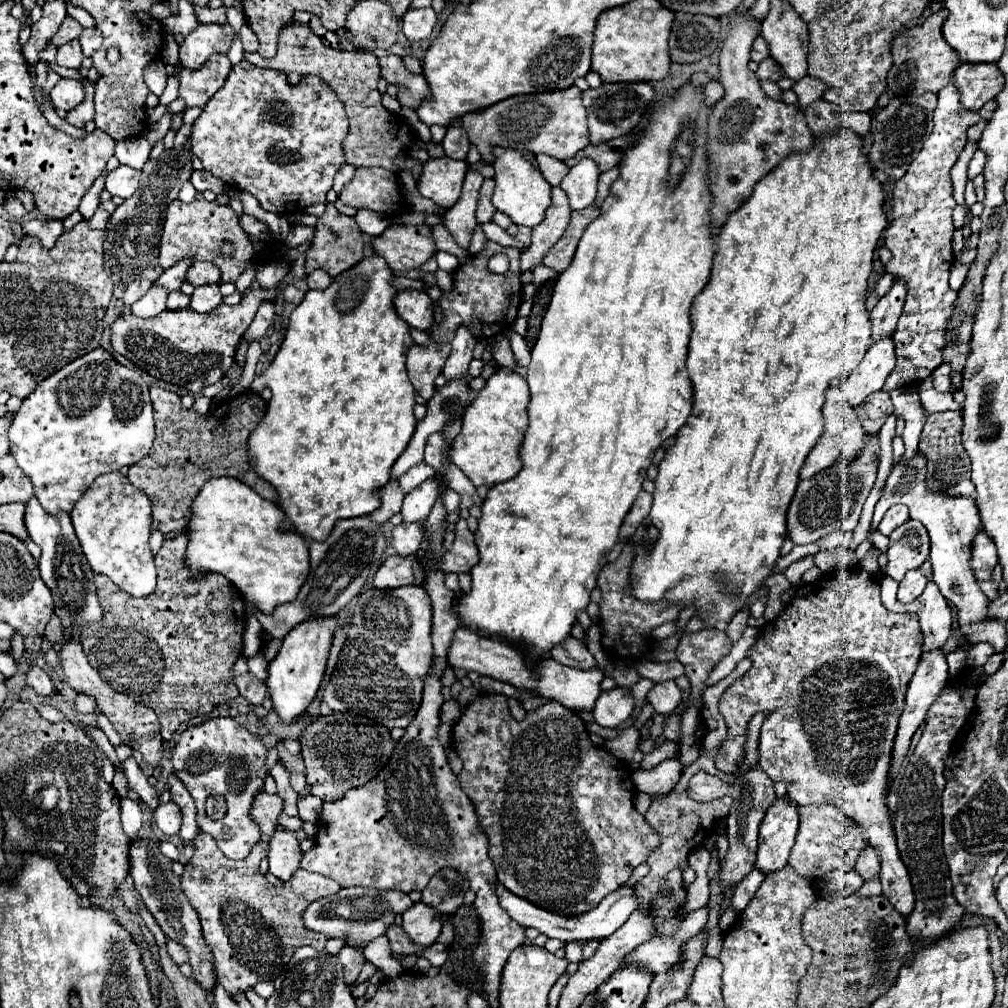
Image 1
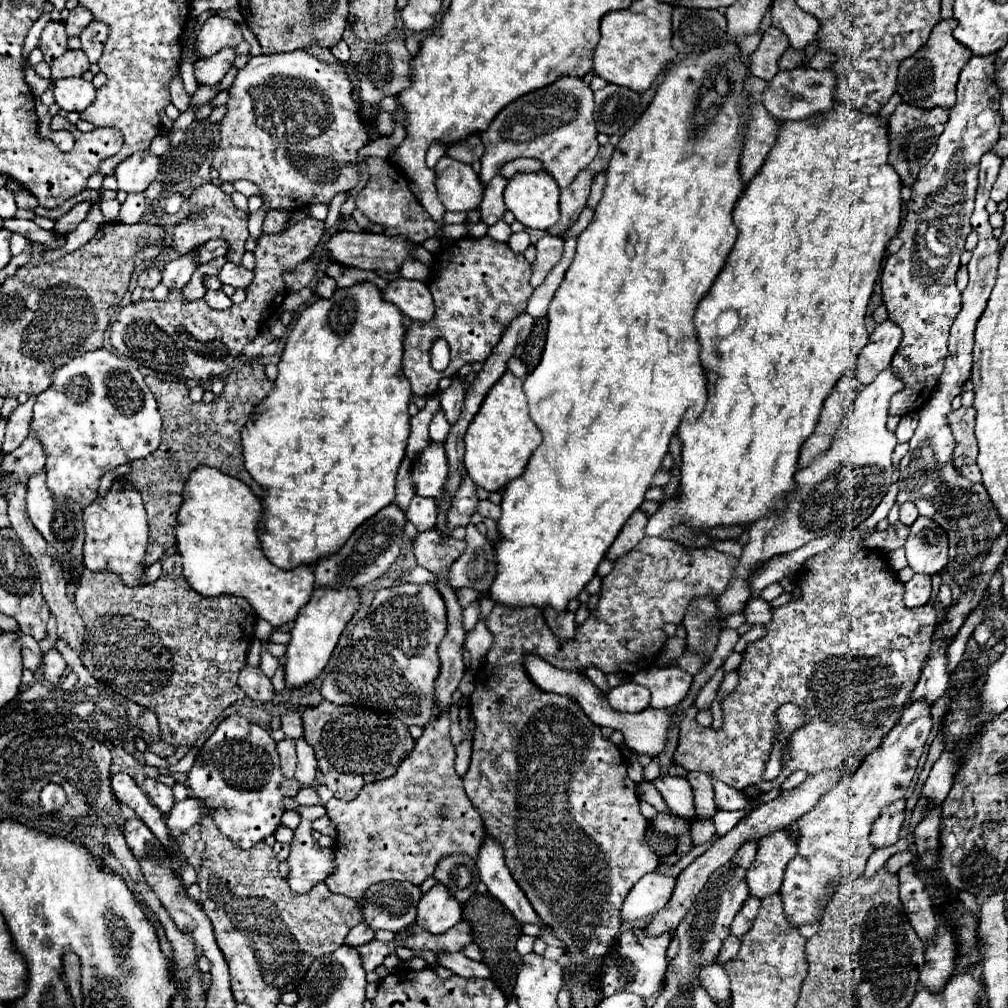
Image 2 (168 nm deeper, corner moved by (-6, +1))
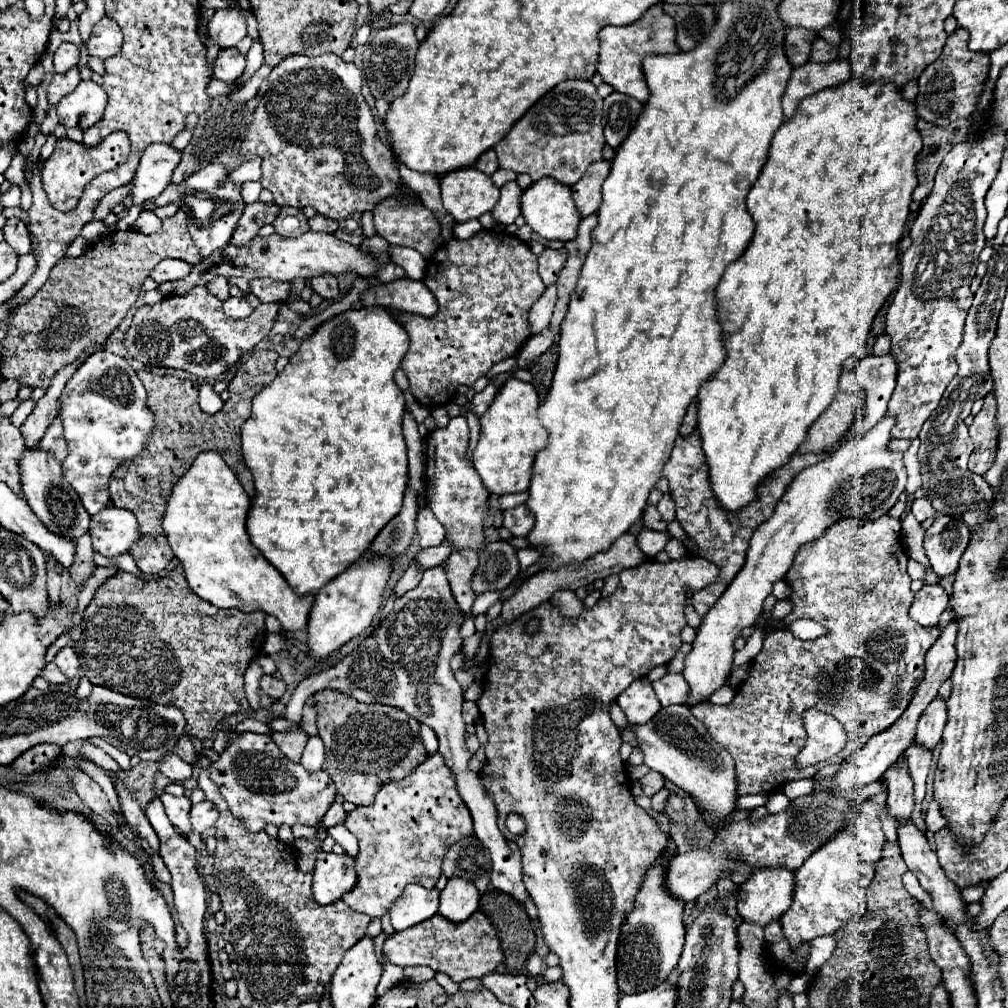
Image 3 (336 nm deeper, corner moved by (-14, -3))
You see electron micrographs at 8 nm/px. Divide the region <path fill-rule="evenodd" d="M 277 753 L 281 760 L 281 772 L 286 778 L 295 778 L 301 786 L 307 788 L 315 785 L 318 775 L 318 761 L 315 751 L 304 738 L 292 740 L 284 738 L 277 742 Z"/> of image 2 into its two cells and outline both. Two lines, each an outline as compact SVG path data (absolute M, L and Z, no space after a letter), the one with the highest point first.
M284 738L277 742L277 753L281 760L281 772L286 778L295 778L297 766L297 753L295 749L295 740Z
M304 738L295 740L295 749L297 753L297 766L295 770L295 779L301 786L307 788L315 785L318 780L314 781L318 775L318 761L315 757L315 751L308 745Z

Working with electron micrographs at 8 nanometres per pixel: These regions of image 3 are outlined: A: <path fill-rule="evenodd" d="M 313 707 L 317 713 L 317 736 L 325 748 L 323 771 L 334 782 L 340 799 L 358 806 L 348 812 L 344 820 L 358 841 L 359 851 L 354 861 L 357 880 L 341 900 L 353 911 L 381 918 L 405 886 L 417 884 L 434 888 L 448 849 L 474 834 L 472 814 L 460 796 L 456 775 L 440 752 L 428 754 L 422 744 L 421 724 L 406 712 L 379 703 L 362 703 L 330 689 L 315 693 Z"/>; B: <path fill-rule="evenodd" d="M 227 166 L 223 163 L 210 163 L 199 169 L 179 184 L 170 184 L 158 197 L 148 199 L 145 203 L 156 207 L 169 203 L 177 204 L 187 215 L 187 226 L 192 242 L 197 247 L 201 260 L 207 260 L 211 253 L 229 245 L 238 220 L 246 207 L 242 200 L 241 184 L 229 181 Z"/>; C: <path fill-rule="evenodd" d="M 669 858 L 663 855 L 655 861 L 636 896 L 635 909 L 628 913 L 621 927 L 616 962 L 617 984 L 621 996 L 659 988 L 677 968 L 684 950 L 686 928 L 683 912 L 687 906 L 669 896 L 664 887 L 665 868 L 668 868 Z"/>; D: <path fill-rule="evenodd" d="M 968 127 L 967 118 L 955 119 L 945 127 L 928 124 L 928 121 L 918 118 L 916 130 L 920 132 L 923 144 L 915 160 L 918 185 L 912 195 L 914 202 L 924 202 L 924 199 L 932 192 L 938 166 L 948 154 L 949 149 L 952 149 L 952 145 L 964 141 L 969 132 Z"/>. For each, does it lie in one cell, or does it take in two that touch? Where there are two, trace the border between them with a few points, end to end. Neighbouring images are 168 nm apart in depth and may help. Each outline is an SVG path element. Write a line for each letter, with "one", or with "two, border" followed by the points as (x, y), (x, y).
A: two, border (428, 754), (411, 773), (400, 780), (389, 780), (377, 792), (370, 804), (358, 806)
B: one
C: one
D: one

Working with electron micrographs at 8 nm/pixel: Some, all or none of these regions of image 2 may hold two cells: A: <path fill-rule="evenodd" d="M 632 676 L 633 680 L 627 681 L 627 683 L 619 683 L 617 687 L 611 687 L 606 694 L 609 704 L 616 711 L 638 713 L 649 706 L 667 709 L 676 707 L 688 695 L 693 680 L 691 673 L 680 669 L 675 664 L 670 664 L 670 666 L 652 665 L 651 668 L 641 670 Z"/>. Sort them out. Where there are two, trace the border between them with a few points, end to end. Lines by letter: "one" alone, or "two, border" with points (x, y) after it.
A: two, border (633, 680), (648, 690), (650, 705)

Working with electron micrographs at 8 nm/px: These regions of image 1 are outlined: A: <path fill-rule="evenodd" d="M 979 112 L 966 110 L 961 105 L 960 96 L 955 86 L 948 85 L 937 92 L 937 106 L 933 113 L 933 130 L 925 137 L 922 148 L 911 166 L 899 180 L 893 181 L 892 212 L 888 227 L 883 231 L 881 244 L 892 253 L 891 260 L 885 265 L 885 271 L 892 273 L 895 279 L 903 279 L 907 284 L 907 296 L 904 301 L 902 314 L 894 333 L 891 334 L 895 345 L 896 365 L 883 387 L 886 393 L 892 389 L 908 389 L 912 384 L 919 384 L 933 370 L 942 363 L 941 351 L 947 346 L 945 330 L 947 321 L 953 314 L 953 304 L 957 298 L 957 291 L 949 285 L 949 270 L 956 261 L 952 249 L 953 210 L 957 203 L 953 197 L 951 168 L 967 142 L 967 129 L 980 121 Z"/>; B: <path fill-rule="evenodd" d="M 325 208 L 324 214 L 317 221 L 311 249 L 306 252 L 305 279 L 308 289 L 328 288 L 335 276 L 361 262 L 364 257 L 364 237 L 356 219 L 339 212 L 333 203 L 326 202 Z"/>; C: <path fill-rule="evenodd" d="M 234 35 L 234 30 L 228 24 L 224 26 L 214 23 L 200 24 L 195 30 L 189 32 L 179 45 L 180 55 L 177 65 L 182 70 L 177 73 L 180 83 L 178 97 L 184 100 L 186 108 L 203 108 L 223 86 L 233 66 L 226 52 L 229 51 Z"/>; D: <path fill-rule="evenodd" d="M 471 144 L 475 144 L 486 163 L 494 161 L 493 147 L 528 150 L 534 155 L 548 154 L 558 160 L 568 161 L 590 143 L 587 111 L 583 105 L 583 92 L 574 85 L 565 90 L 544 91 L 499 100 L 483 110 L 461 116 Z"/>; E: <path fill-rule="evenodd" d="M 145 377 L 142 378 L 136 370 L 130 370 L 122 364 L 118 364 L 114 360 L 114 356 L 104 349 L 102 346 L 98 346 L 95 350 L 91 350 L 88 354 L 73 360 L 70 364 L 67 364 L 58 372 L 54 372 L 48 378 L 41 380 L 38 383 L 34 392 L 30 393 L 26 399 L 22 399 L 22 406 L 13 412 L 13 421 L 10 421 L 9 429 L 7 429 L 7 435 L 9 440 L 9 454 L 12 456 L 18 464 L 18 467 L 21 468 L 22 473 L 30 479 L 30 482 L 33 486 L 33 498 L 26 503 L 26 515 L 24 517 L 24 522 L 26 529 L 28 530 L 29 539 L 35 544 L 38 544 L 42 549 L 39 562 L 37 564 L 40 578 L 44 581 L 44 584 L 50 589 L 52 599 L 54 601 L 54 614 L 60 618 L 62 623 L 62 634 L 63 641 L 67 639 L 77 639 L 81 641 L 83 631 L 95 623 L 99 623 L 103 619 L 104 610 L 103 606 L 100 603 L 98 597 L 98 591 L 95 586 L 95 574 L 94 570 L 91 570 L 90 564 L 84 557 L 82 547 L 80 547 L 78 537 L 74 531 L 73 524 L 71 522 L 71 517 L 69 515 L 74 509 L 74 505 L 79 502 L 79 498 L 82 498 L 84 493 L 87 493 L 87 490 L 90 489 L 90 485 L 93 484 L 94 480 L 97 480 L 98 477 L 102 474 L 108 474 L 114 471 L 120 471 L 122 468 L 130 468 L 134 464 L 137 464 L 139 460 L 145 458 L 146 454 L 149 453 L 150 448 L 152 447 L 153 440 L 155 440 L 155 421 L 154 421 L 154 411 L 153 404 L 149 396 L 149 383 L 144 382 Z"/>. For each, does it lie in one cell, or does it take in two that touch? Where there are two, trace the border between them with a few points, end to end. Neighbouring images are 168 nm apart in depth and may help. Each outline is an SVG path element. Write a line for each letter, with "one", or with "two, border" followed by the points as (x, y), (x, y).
A: one
B: two, border (307, 274), (316, 268), (320, 268), (332, 278)
C: two, border (225, 53), (214, 53), (199, 67), (194, 69), (182, 69)
D: one
E: two, border (33, 497), (49, 513), (54, 514), (62, 511), (68, 513)

